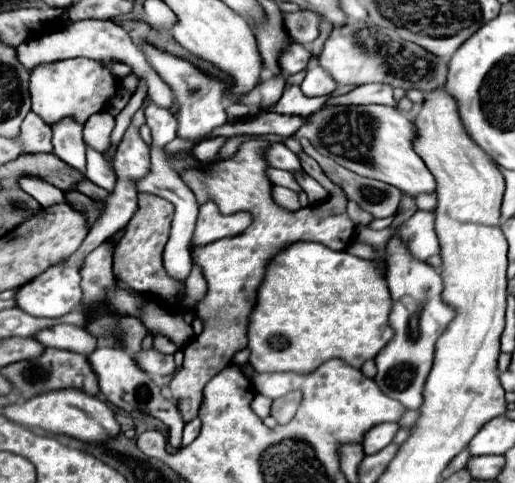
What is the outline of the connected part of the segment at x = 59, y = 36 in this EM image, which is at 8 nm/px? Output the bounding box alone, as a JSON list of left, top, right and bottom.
[16,19,172,109]

